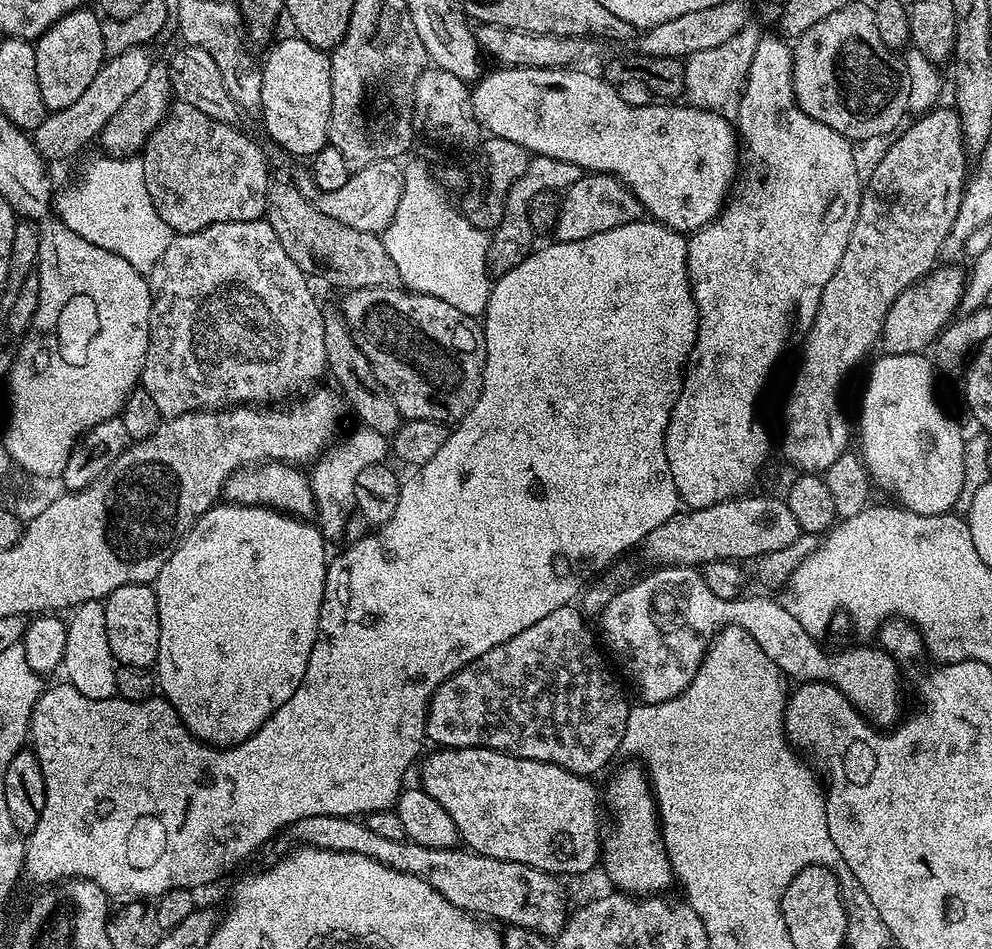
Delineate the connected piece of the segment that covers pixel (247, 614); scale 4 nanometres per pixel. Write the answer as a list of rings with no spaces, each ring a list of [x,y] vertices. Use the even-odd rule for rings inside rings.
[[[217,503],[206,514],[200,516],[192,531],[178,546],[178,550],[170,554],[170,562],[162,566],[154,582],[160,619],[158,654],[154,665],[158,688],[163,699],[167,700],[180,715],[180,721],[189,728],[197,740],[202,740],[205,744],[226,748],[241,744],[243,740],[250,738],[294,695],[306,674],[306,666],[310,662],[316,636],[320,633],[320,607],[330,563],[330,552],[324,549],[324,536],[319,532],[321,529],[315,523],[314,525],[308,523],[312,522],[290,516],[286,512],[277,512],[275,508],[267,506]]]

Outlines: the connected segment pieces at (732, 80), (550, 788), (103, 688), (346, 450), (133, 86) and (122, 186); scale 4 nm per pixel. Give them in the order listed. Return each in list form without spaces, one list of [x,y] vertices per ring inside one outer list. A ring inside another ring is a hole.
[[[750,22],[738,34],[734,34],[734,38],[722,42],[722,46],[714,46],[710,50],[695,52],[693,56],[687,57],[684,60],[684,96],[687,103],[694,108],[711,108],[719,113],[728,110],[724,108],[731,109],[744,90],[744,81],[748,79],[750,62],[754,58],[754,50],[758,50],[761,35],[761,29],[756,29],[755,23]]]
[[[440,748],[432,751],[436,752],[430,753],[428,757],[425,755],[419,761],[419,787],[430,794],[430,798],[434,798],[434,802],[438,802],[442,810],[450,814],[450,818],[454,818],[461,841],[471,851],[506,862],[540,868],[561,877],[580,876],[590,871],[595,864],[597,867],[602,856],[602,796],[598,788],[596,792],[589,777],[567,772],[557,764],[518,758],[489,748]]]
[[[101,600],[77,605],[67,623],[67,642],[62,663],[66,670],[67,681],[79,693],[95,700],[111,699],[116,693],[117,663],[110,650],[109,638],[106,635],[106,612]]]
[[[356,426],[356,429],[344,441],[342,440],[323,455],[319,463],[315,465],[316,470],[310,474],[312,495],[316,497],[316,512],[318,517],[320,516],[321,525],[336,523],[339,525],[342,517],[351,513],[356,507],[354,482],[358,478],[358,473],[366,470],[366,466],[385,463],[390,456],[389,437],[378,434],[369,428]]]
[[[147,47],[135,48],[126,50],[126,54],[105,59],[98,74],[94,74],[94,82],[90,82],[90,87],[82,93],[78,102],[66,106],[66,110],[48,112],[45,115],[43,122],[34,130],[36,149],[45,161],[68,160],[71,156],[78,155],[91,140],[95,141],[99,137],[110,118],[121,109],[122,104],[145,81],[146,74],[149,74],[154,57],[148,51]]]
[[[100,154],[97,160],[90,161],[84,168],[84,177],[61,196],[59,193],[58,215],[74,234],[122,257],[141,274],[151,273],[174,235],[166,222],[162,222],[158,210],[154,210],[154,202],[146,190],[144,171],[136,158]]]

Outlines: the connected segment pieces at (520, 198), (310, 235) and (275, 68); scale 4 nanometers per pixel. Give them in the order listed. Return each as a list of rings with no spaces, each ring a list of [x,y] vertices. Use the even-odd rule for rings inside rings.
[[[533,155],[529,159],[524,173],[510,186],[508,196],[504,199],[504,217],[490,240],[488,267],[493,277],[505,276],[510,269],[519,266],[533,251],[532,220],[528,217],[528,207],[531,206],[532,199],[543,188],[564,190],[567,189],[569,184],[578,184],[585,174],[584,169],[574,166],[574,162],[562,162],[558,158],[538,155]]]
[[[269,183],[268,206],[271,212],[267,217],[268,225],[278,234],[279,244],[287,249],[301,248],[317,256],[332,271],[333,278],[344,290],[382,288],[397,283],[396,267],[384,246],[384,240],[377,233],[354,230],[354,226],[346,226],[338,222],[338,218],[322,214],[315,204],[305,200],[300,192],[294,191],[291,183]]]
[[[299,38],[284,40],[276,44],[262,60],[262,98],[259,111],[264,112],[264,128],[268,136],[280,148],[285,148],[292,156],[311,158],[328,144],[328,123],[332,109],[332,87],[330,70],[332,61],[329,53],[323,48],[310,46]]]

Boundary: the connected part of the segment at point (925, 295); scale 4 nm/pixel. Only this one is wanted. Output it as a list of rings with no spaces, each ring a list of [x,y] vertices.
[[[938,266],[928,273],[923,280],[917,281],[911,287],[903,291],[895,299],[886,318],[881,332],[880,344],[886,354],[906,354],[925,351],[939,335],[940,331],[951,321],[953,314],[959,309],[959,302],[965,287],[966,276],[956,268],[943,268]]]

